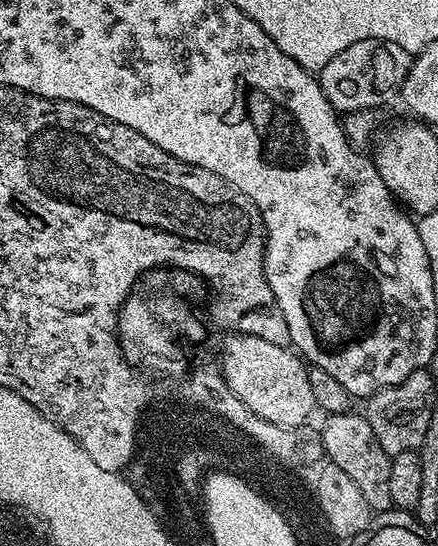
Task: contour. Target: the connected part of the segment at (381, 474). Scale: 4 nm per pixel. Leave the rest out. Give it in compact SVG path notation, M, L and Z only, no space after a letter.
M357 411L331 413L324 418L325 426L320 426L322 447L328 464L340 467L355 483L355 488L363 494L367 507L374 513L386 513L393 508L391 499L391 463L392 457L379 447L371 423Z

